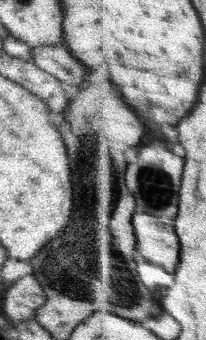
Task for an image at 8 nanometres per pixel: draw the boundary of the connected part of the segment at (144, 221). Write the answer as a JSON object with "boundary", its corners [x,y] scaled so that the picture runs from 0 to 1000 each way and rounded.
{"boundary":[[[684,624],[655,638],[680,744],[718,768],[786,779],[825,803],[854,803],[883,756],[883,721],[854,668],[796,656],[782,638],[718,632],[709,624]]]}

